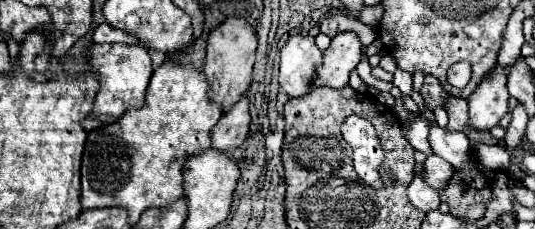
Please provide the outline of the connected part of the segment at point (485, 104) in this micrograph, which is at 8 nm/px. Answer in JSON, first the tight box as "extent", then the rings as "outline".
{"extent":[468,66,510,130],"outline":[[[494,66],[476,90],[468,96],[470,108],[470,124],[476,130],[490,130],[500,124],[502,116],[508,112],[508,88],[506,80],[510,74],[510,66]]]}

